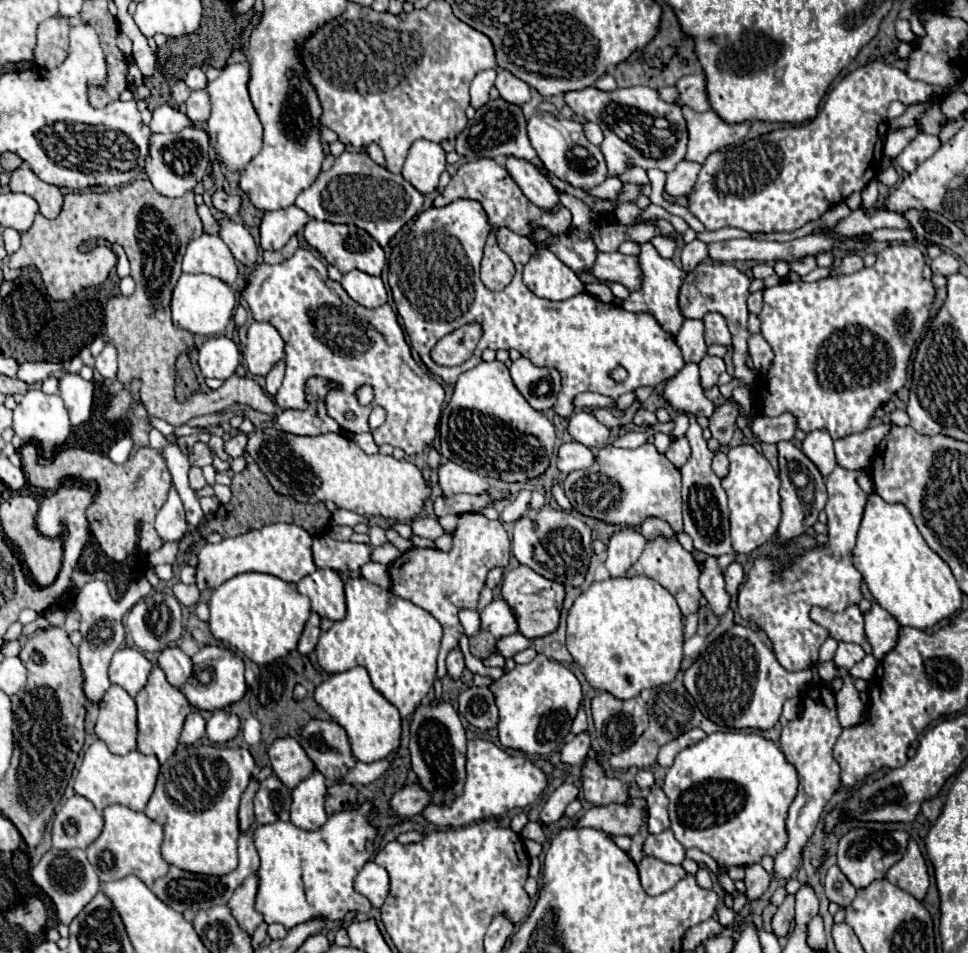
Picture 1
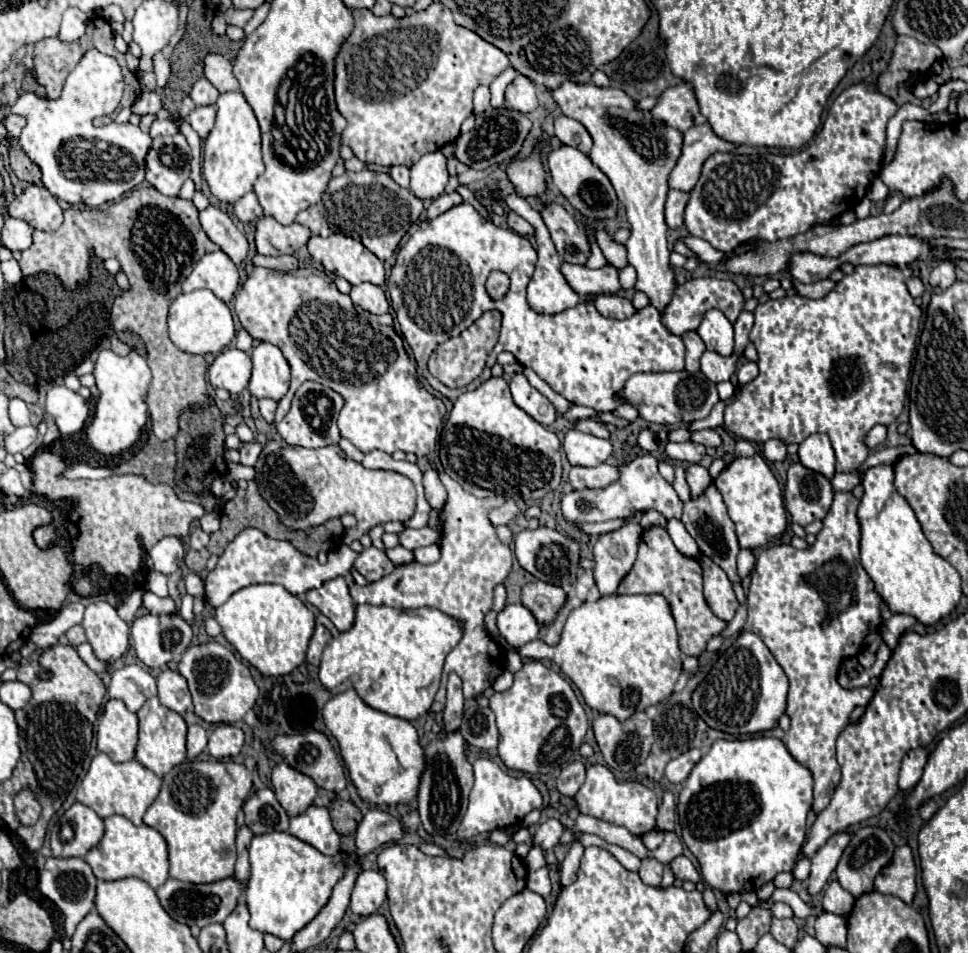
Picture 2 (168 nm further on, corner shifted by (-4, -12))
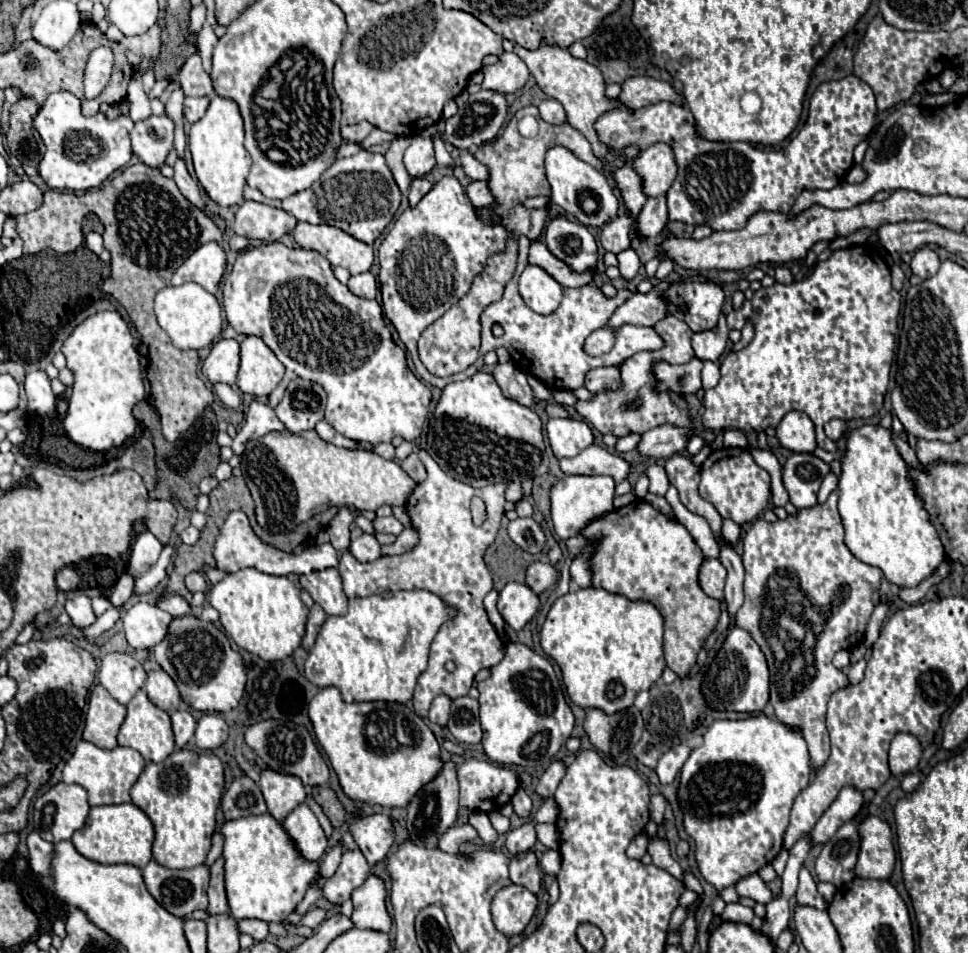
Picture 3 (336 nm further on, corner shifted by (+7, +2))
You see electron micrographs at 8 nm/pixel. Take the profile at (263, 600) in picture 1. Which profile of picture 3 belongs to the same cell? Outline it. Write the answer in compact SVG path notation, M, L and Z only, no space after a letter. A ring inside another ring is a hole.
M243 568L239 572L229 574L225 580L213 586L209 594L209 604L221 614L221 624L227 630L227 634L235 640L235 644L251 654L257 654L261 660L273 662L291 656L301 646L301 638L305 636L305 622L309 608L301 602L299 588L287 576L273 576L263 574L255 568Z

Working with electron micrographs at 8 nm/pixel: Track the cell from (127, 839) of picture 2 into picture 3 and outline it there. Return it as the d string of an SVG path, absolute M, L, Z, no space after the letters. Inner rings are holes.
M117 804L117 806L93 806L89 810L87 822L79 828L71 842L77 852L85 858L99 864L133 864L137 868L145 868L151 856L153 846L153 824L145 812L141 812L135 804Z

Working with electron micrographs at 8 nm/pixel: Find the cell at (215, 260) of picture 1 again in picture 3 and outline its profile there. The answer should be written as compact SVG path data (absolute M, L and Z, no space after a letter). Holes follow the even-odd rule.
M207 242L207 244L199 246L183 262L183 266L173 274L171 284L181 286L191 280L191 282L201 284L207 292L215 294L219 280L225 272L225 266L227 266L227 258L225 258L225 252L221 250L221 246L217 242Z

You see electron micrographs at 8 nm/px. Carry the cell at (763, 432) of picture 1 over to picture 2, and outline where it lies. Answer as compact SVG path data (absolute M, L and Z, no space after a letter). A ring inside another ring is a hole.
M768 440L764 442L764 450L762 450L764 458L768 462L776 462L776 460L784 460L786 458L786 444L782 440Z

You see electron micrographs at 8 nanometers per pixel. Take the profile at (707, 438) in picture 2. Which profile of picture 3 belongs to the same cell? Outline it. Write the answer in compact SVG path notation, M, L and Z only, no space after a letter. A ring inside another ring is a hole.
M657 426L641 436L641 442L637 444L637 452L649 458L671 458L673 454L679 454L687 446L687 438L693 430L677 428L677 426Z

